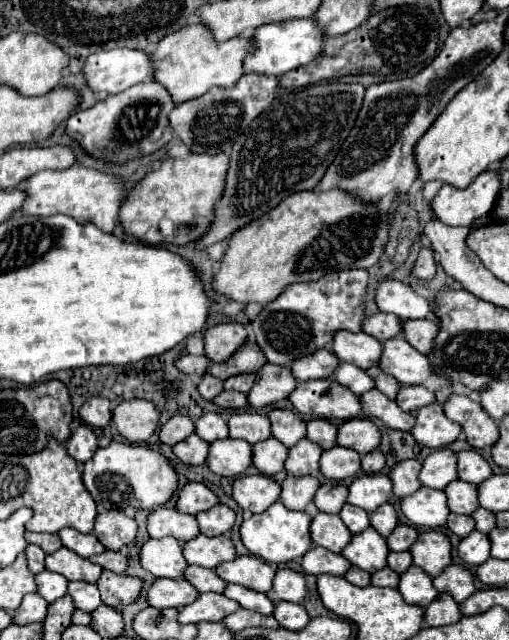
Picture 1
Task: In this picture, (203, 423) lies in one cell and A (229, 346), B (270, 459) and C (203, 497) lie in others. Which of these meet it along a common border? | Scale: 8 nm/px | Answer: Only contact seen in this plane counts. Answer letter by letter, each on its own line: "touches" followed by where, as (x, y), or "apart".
A: apart
B: apart
C: apart

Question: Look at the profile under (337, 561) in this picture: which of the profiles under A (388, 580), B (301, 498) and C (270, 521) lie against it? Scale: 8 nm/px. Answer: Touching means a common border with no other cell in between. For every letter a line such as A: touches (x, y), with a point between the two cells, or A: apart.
A: apart
B: apart
C: touches (307, 552)

